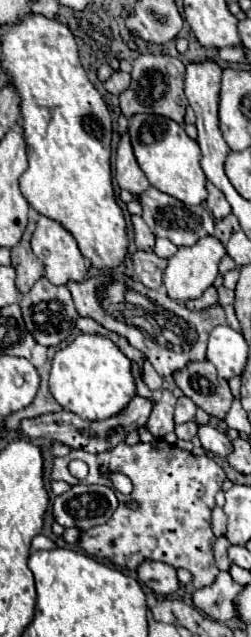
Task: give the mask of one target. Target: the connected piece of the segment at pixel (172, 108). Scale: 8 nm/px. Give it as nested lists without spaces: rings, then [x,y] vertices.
[[[139,55],[133,61],[131,85],[119,95],[121,115],[129,119],[137,113],[155,113],[181,123],[187,109],[187,99],[183,93],[183,77],[185,77],[185,65],[179,59],[169,55]]]

